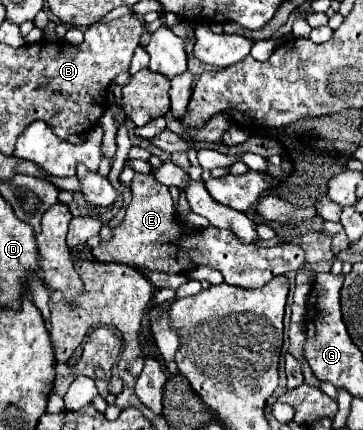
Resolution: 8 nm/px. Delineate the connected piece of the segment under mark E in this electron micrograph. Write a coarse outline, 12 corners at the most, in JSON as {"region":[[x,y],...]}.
{"region":[[135,174],[133,202],[93,256],[139,270],[219,270],[261,288],[305,266],[301,246],[239,244],[177,218]]}

